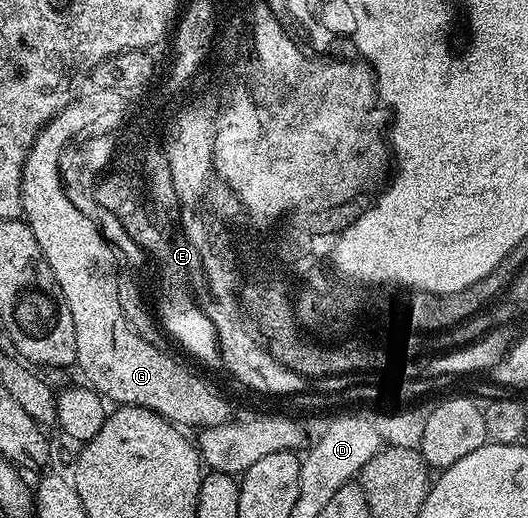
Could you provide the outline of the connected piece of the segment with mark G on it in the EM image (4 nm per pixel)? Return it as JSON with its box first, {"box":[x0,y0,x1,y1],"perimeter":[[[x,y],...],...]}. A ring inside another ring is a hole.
{"box":[20,88,231,431],"perimeter":[[[95,88],[87,97],[79,96],[66,105],[36,135],[32,147],[28,151],[28,159],[24,159],[22,178],[20,179],[20,203],[22,217],[30,226],[32,235],[36,235],[36,243],[40,243],[40,251],[52,267],[52,275],[56,275],[56,283],[60,287],[63,299],[68,303],[68,311],[72,311],[72,327],[76,327],[76,362],[86,376],[85,384],[101,395],[107,402],[115,401],[115,406],[135,405],[151,409],[160,414],[166,421],[173,421],[187,430],[201,431],[208,427],[223,425],[231,420],[230,405],[199,375],[182,373],[178,365],[166,361],[150,349],[149,343],[140,343],[130,323],[122,322],[118,297],[114,297],[114,261],[110,261],[110,248],[106,242],[106,233],[98,230],[97,223],[80,208],[73,205],[66,189],[62,186],[62,169],[64,170],[64,146],[67,137],[74,133],[83,136],[85,128],[103,113],[110,113],[120,107],[120,100],[114,93],[104,93]]]}

